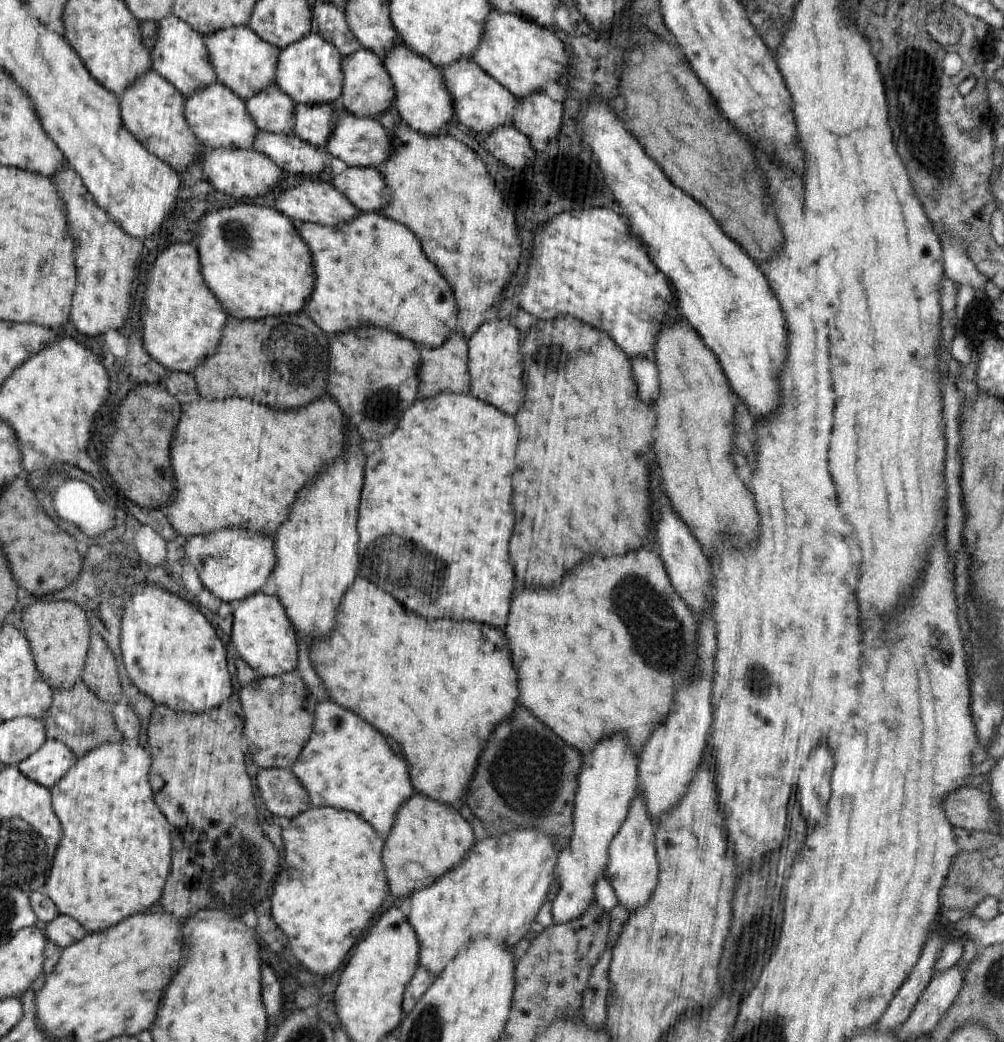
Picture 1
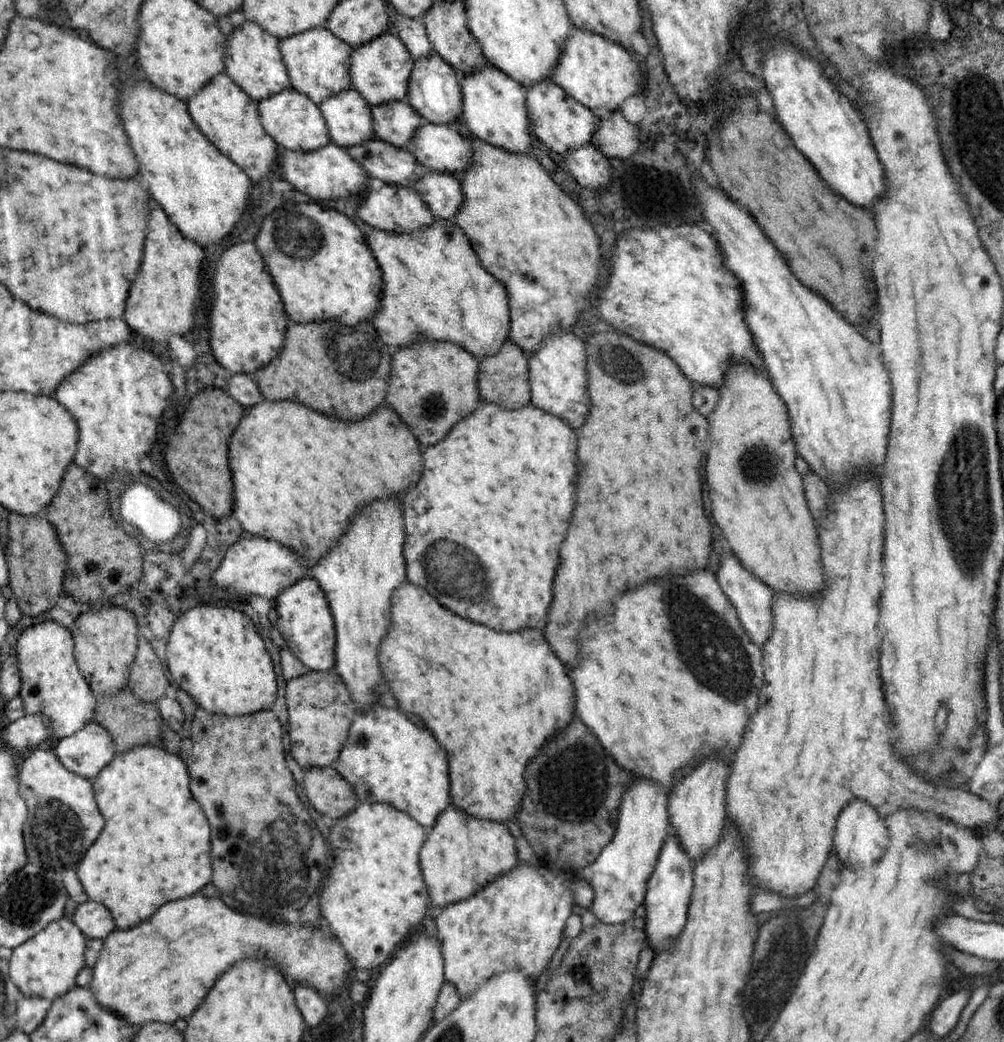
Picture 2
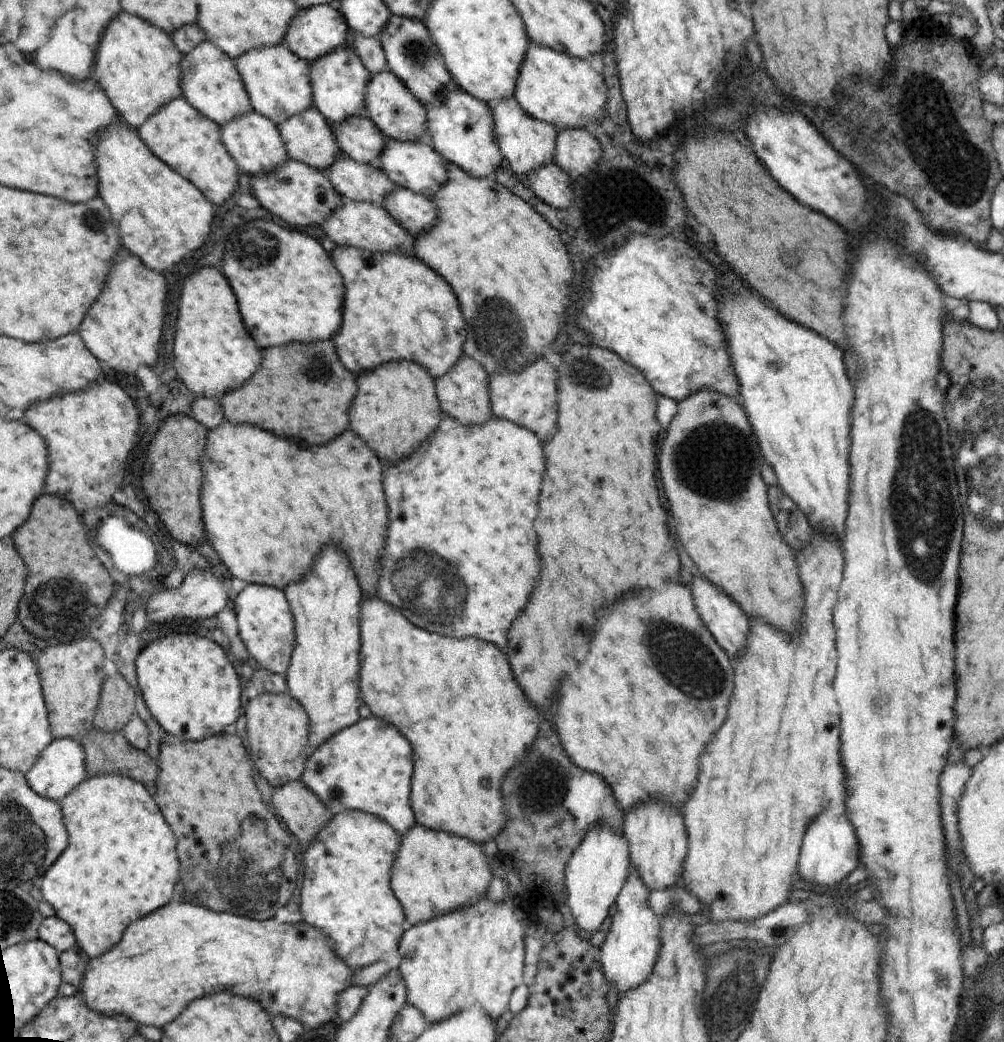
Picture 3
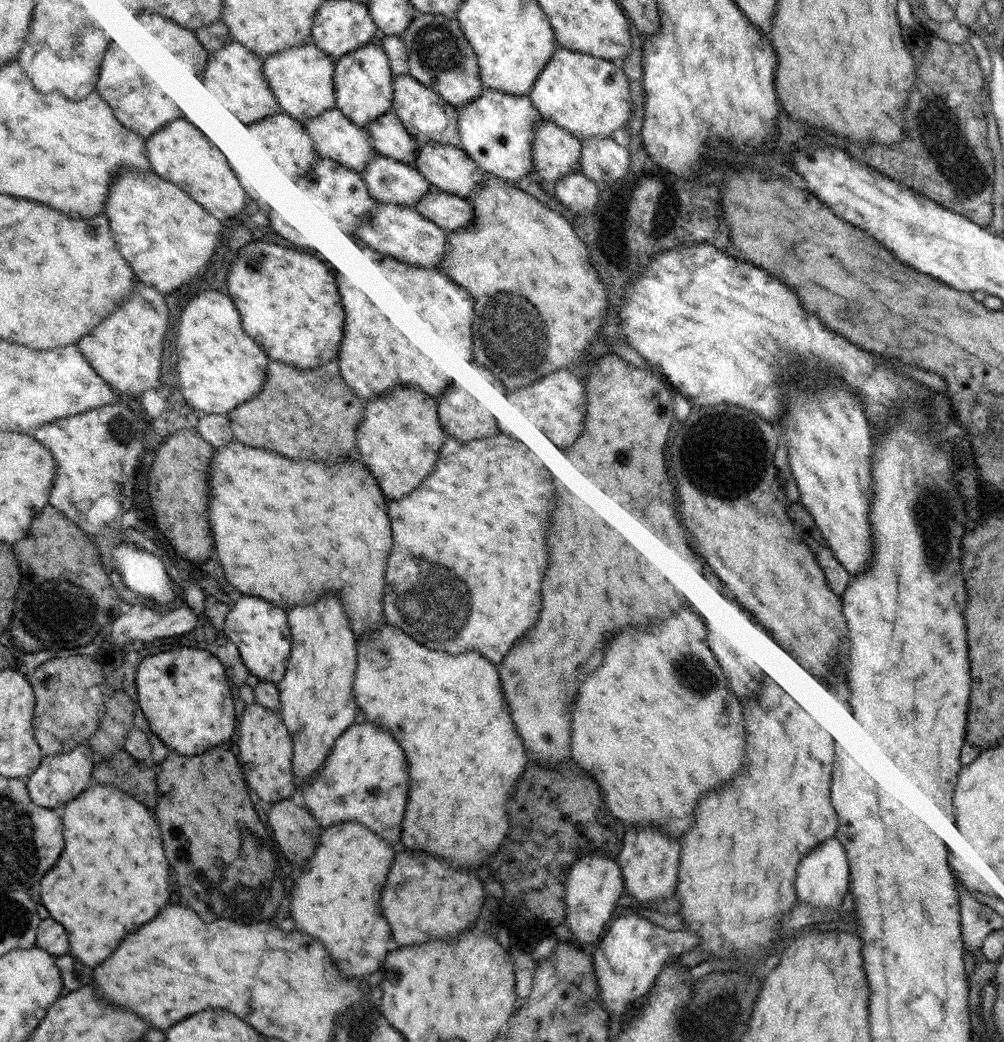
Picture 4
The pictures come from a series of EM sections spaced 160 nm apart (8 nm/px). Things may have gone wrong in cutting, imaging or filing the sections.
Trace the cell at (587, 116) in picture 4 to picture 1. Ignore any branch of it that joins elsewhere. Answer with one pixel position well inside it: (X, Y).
(522, 56)

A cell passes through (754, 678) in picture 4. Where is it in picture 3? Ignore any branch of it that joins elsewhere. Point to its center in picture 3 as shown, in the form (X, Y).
(728, 623)

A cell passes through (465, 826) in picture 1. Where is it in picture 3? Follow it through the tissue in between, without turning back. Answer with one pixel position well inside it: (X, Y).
(439, 872)

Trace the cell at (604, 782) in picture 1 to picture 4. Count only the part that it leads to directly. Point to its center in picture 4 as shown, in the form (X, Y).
(595, 885)

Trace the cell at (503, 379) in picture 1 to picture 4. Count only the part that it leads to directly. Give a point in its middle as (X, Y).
(556, 407)

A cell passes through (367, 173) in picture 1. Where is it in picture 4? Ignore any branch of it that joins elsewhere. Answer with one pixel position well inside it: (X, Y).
(456, 214)

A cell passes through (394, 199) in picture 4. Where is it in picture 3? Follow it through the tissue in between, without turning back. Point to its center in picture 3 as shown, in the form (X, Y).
(366, 183)

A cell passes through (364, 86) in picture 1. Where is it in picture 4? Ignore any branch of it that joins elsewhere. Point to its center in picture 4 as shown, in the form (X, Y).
(424, 113)

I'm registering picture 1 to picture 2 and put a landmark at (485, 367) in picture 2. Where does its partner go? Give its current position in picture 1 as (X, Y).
(436, 370)

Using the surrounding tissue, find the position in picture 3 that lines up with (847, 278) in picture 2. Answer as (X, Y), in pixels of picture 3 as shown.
(796, 271)

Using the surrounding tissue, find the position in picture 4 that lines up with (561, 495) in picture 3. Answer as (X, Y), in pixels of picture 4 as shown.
(556, 500)

